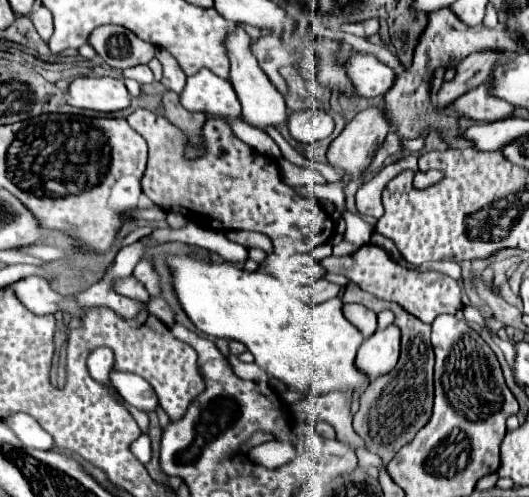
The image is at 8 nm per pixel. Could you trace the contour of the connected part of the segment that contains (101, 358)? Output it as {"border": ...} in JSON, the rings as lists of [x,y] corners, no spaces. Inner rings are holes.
{"border":[[[97,347],[97,349],[93,349],[91,355],[87,357],[89,375],[91,375],[99,385],[111,387],[111,385],[109,385],[109,373],[111,373],[111,369],[113,369],[113,363],[115,363],[113,351],[111,351],[109,347]]]}

